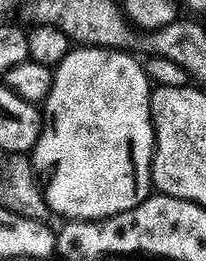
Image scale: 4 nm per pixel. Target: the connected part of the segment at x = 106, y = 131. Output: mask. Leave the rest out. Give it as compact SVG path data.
M82 46L80 49L70 50L68 57L55 68L53 88L49 100L43 104L43 126L41 139L37 148L31 152L33 167L45 188L45 200L49 203L50 212L54 216L62 215L65 221L100 221L110 219L116 215L127 213L135 209L144 199L150 198L153 186L153 153L157 149L157 134L153 128L153 110L151 109L151 84L144 66L136 63L131 56L125 55L121 49L106 49L104 47Z

